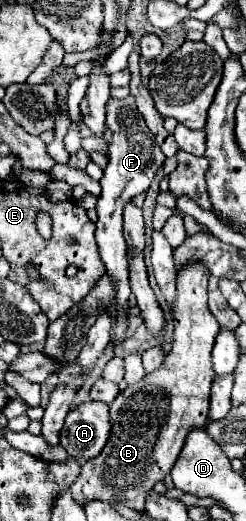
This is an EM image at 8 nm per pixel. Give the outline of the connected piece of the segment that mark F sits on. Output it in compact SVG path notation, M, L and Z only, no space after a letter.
M128 96L124 100L114 100L110 98L108 106L106 106L106 124L112 130L112 144L108 148L108 166L104 170L104 178L100 180L102 184L102 194L98 198L98 222L96 222L96 240L98 240L98 248L100 248L100 256L102 262L108 270L108 274L112 274L112 278L116 280L116 288L118 288L118 296L116 296L116 304L118 304L118 324L114 326L114 338L116 342L122 342L126 338L126 308L128 308L128 296L130 296L130 284L128 284L128 270L126 270L126 242L122 236L122 212L124 206L136 196L142 194L150 188L150 182L156 174L156 170L162 166L164 162L164 154L160 150L160 146L156 144L154 136L150 134L148 126L144 124L142 114L136 110L134 98Z

